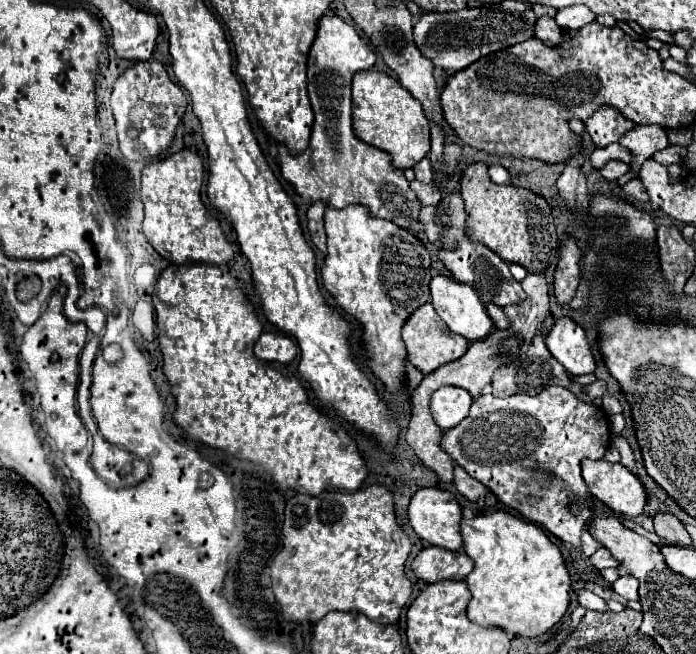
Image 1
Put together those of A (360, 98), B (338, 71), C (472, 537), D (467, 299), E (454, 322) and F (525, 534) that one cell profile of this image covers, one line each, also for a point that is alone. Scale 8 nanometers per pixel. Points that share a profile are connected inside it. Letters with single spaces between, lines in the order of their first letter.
A
B
C F
D E

